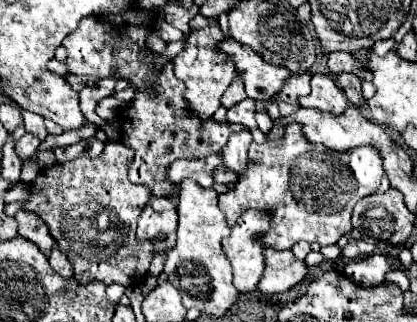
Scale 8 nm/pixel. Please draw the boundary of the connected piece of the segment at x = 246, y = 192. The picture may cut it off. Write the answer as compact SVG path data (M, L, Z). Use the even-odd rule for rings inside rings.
M293 122L287 124L285 136L281 140L267 140L265 144L251 142L249 146L249 170L245 178L237 182L237 186L219 196L219 208L225 214L229 226L245 210L261 210L269 214L269 230L265 234L257 234L255 238L273 250L289 250L299 240L305 242L319 242L321 246L335 244L341 236L353 230L351 226L351 212L353 206L375 192L383 178L381 156L371 146L359 146L347 154L339 154L329 150L321 144L309 144L305 134L301 132L301 124ZM343 164L349 166L353 176L337 176L335 166ZM261 170L279 170L279 172L261 172ZM307 172L321 174L321 188L325 194L307 194Z

